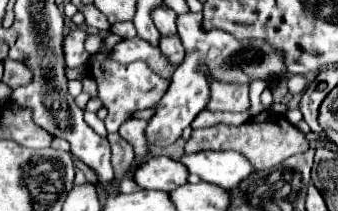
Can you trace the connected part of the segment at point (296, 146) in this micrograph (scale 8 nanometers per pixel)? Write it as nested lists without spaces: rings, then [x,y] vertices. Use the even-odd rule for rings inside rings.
[[[265,111],[239,127],[217,125],[217,127],[209,127],[209,129],[195,129],[191,139],[185,143],[185,153],[189,155],[189,153],[205,151],[205,149],[215,149],[215,151],[235,149],[235,151],[245,153],[247,159],[251,161],[251,165],[255,165],[255,169],[269,169],[273,165],[279,165],[283,159],[287,159],[291,155],[305,153],[309,149],[309,143],[305,139],[305,135],[285,119],[285,115]]]

